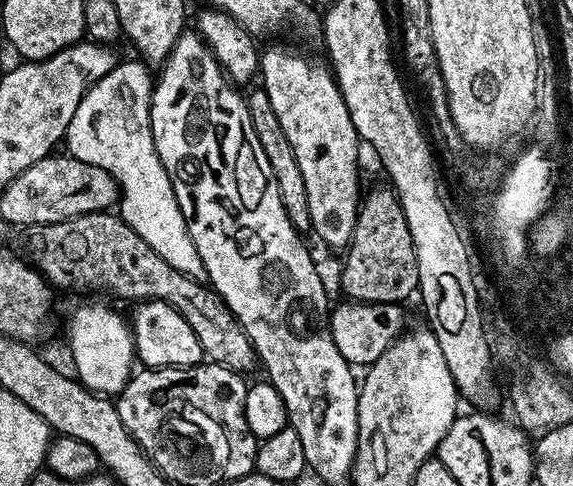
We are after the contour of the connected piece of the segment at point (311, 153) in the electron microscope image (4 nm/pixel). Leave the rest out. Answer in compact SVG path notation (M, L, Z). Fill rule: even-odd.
M276 45L260 53L258 77L264 80L262 87L266 95L270 95L278 123L282 123L282 132L290 147L294 147L294 159L298 159L306 183L311 232L316 232L330 248L343 250L352 240L362 200L362 188L356 178L362 142L335 76L325 66L324 69L318 62Z

